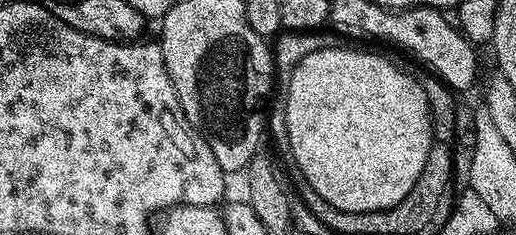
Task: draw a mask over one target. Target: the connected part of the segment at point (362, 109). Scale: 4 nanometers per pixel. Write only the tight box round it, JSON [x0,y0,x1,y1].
[285,48,432,212]

